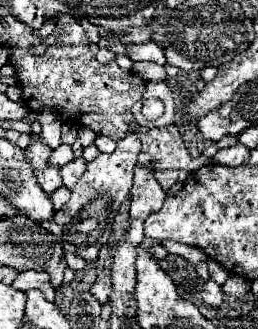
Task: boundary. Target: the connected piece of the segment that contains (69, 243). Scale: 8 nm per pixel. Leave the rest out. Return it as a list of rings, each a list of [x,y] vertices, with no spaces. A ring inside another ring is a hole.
[[[127,132],[123,140],[117,142],[113,154],[99,154],[93,162],[87,162],[85,174],[79,178],[75,188],[71,190],[71,200],[55,212],[55,222],[61,224],[63,250],[73,252],[87,262],[97,260],[99,248],[109,242],[111,222],[119,210],[119,206],[129,198],[129,190],[133,184],[133,168],[137,164],[137,154],[141,152],[141,140],[135,132]]]

